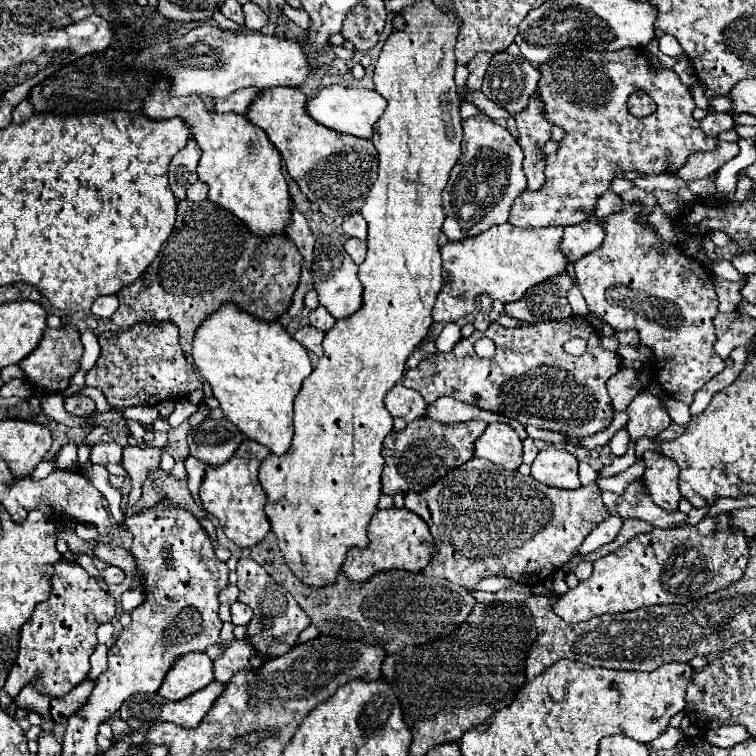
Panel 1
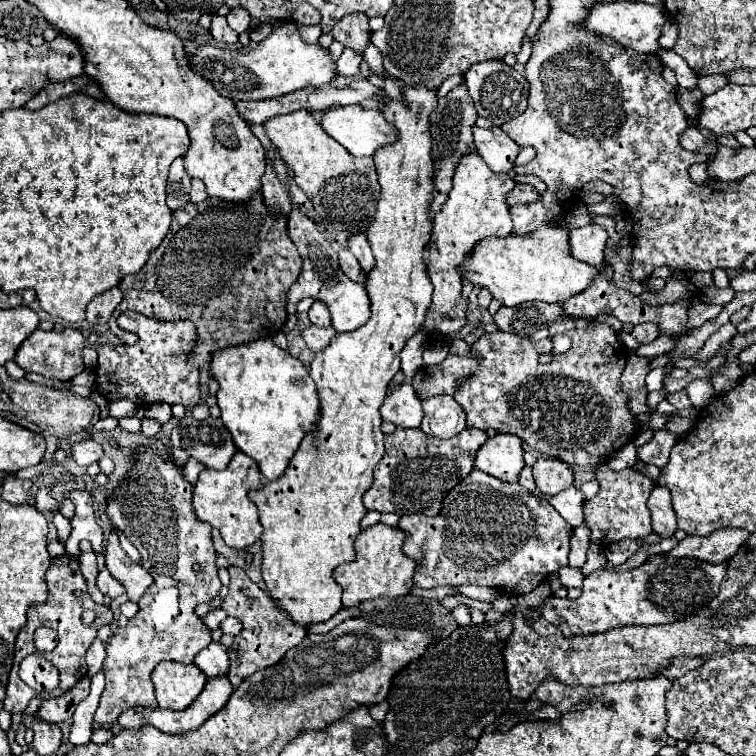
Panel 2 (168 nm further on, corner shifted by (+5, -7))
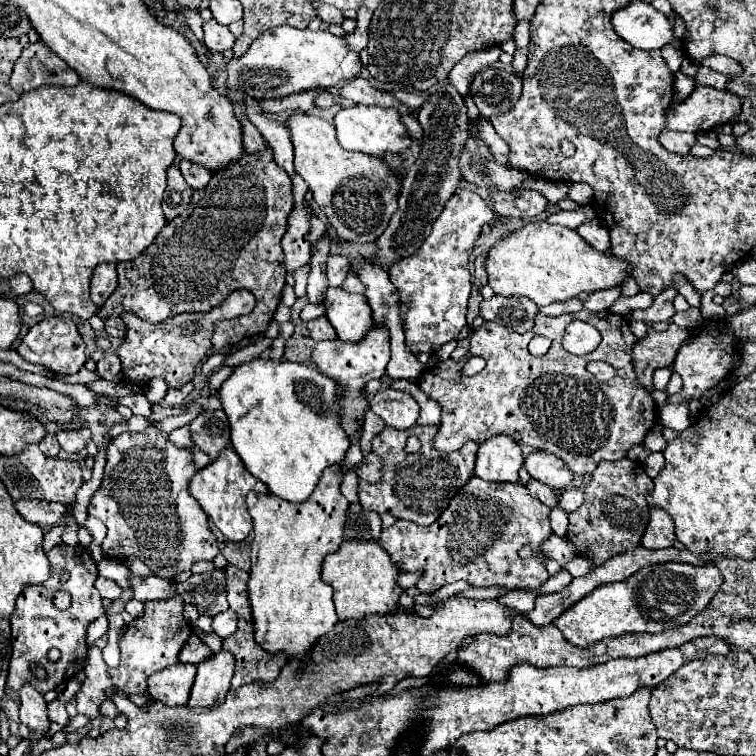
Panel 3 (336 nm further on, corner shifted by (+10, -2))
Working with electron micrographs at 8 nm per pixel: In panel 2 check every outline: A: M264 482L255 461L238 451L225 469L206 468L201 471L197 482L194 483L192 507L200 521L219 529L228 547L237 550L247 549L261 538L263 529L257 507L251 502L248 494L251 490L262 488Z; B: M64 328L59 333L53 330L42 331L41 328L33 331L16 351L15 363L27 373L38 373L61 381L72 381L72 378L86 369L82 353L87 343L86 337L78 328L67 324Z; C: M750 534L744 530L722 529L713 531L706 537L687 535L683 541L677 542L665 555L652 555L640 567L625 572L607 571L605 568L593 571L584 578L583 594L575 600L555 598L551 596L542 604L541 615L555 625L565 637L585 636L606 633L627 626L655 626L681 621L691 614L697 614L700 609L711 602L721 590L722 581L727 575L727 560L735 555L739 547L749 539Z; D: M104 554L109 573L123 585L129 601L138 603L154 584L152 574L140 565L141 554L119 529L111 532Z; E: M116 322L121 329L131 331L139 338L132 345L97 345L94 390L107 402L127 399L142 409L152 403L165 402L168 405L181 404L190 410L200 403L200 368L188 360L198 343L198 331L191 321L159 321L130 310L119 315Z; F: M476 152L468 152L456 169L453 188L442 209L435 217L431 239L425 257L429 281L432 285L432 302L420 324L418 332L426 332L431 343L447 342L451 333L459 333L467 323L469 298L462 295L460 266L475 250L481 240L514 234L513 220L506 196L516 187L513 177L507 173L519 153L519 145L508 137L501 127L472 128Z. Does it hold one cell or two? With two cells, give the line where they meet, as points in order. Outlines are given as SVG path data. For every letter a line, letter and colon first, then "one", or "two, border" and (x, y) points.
A: one
B: one
C: two, border (663, 557), (690, 557), (711, 563), (725, 562)
D: two, border (114, 530), (120, 547), (132, 560), (139, 563)
E: one
F: two, border (477, 151), (478, 155), (493, 171), (506, 174)

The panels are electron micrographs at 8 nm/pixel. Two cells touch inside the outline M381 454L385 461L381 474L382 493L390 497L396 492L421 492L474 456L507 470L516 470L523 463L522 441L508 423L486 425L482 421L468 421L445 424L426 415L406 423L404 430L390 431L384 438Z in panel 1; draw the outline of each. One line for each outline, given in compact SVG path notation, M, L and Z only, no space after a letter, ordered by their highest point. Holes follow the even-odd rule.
M425 415L406 423L404 430L399 432L396 430L390 431L390 434L384 438L381 452L385 461L381 474L382 493L392 497L396 492L421 492L429 485L435 484L440 478L449 475L453 469L460 467L461 464L465 464L470 458L474 457L474 441L484 433L486 427L486 423L482 421L445 424Z
M508 423L488 424L484 433L474 441L474 446L474 456L507 470L516 470L523 463L522 441Z

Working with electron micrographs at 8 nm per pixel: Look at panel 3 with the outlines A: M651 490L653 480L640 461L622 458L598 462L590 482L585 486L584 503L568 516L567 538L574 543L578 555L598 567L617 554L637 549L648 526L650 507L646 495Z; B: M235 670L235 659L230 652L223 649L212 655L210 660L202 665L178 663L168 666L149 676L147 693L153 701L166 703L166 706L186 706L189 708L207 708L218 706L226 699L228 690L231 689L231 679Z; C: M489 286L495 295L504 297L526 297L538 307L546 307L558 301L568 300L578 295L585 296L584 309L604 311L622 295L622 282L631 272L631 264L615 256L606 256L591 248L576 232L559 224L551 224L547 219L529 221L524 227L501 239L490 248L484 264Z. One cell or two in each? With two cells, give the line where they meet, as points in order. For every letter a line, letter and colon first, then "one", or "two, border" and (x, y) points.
A: one
B: two, border (197, 665), (191, 685), (187, 704)
C: two, border (621, 285), (616, 284), (611, 287), (598, 289), (585, 296)

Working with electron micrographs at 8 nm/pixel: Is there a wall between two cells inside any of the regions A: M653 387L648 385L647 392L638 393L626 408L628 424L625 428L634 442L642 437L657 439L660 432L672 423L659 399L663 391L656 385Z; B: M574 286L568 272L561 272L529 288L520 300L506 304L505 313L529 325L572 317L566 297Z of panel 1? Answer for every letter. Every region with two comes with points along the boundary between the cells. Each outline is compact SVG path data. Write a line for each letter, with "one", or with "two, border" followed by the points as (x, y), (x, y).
A: one
B: one

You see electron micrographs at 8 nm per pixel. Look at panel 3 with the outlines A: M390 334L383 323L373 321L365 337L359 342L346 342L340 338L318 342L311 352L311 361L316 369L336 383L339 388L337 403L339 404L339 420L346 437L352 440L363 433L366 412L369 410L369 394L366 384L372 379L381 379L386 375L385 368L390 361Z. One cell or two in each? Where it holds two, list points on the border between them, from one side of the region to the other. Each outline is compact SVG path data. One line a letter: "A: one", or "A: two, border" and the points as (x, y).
A: one

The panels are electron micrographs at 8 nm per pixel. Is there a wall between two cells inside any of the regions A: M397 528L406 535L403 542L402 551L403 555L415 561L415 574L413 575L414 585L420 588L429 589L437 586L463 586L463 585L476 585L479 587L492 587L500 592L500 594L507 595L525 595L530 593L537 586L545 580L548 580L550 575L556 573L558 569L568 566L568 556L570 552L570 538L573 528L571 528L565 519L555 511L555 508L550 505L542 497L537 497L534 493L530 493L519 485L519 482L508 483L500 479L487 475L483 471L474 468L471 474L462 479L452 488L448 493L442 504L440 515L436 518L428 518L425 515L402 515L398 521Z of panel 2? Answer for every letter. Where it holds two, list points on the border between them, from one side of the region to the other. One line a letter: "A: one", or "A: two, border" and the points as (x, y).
A: one

